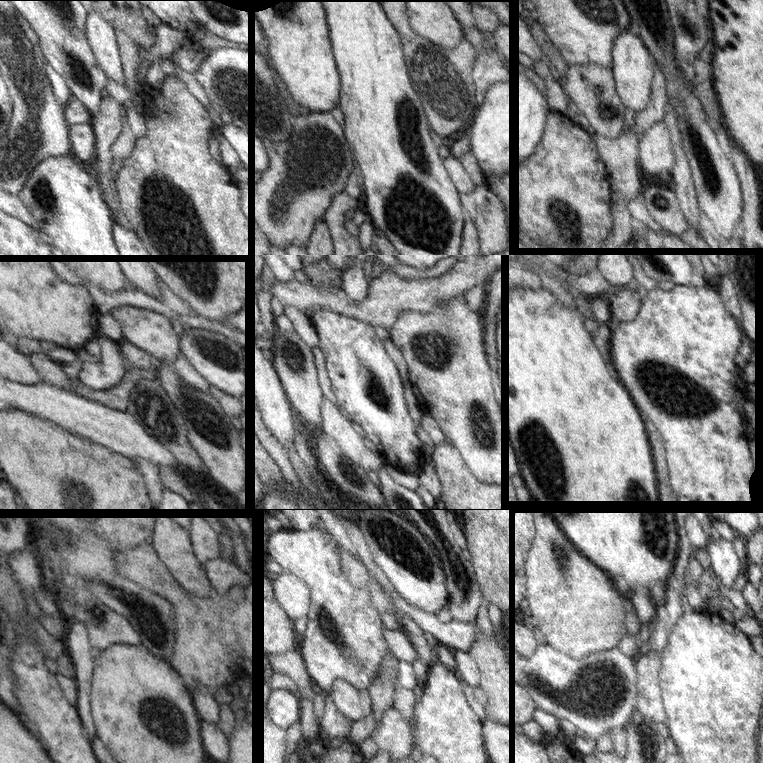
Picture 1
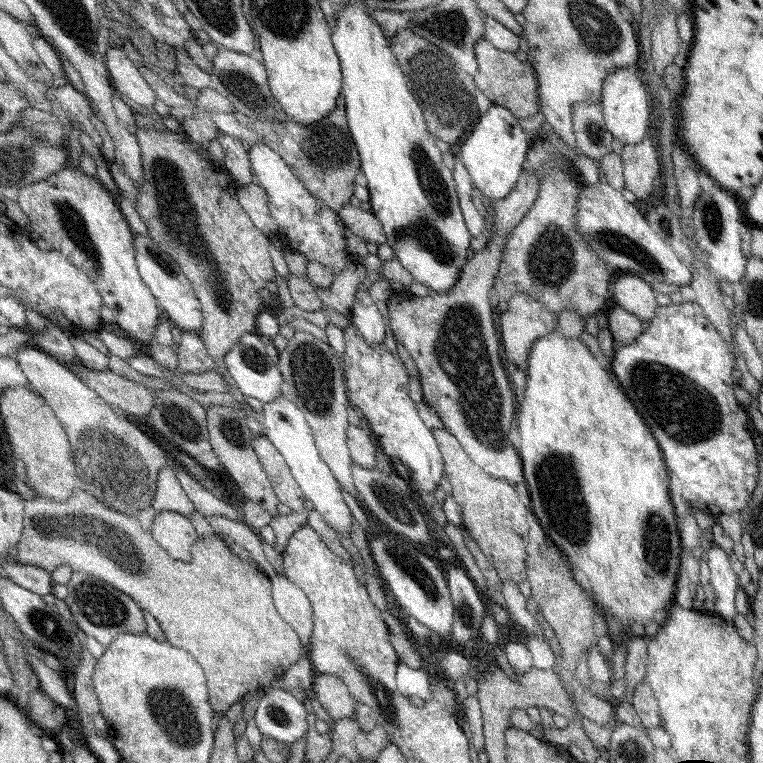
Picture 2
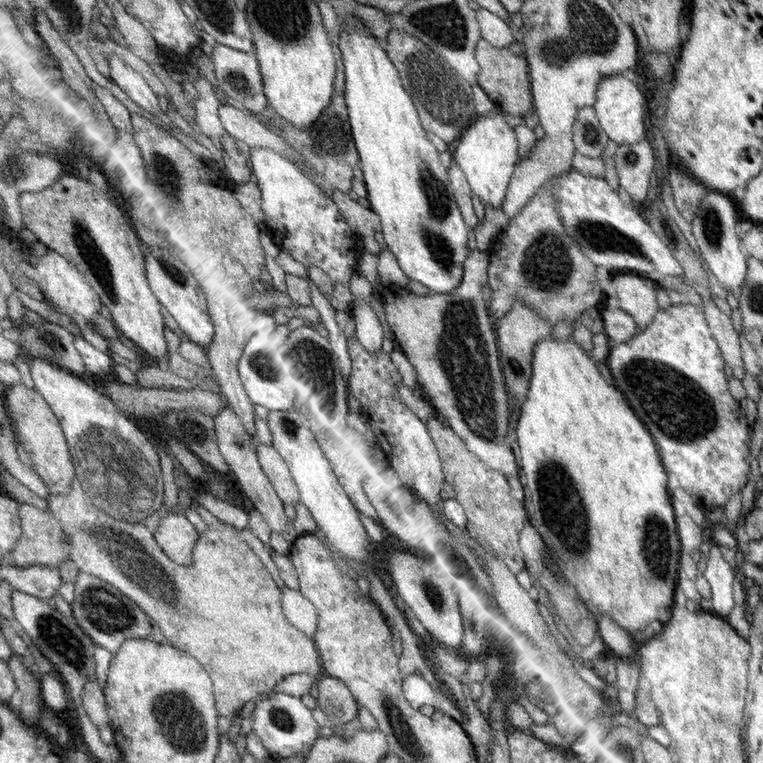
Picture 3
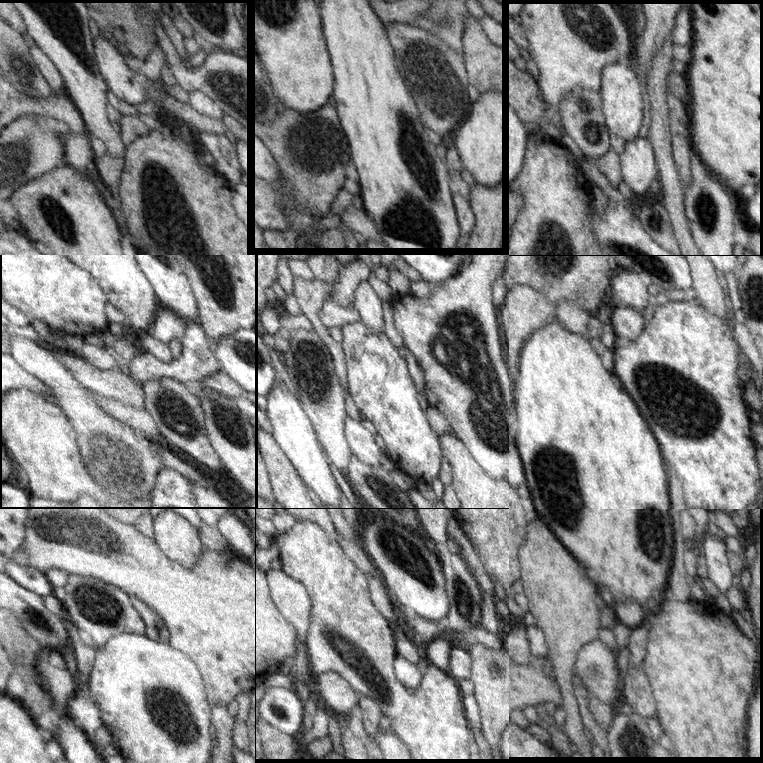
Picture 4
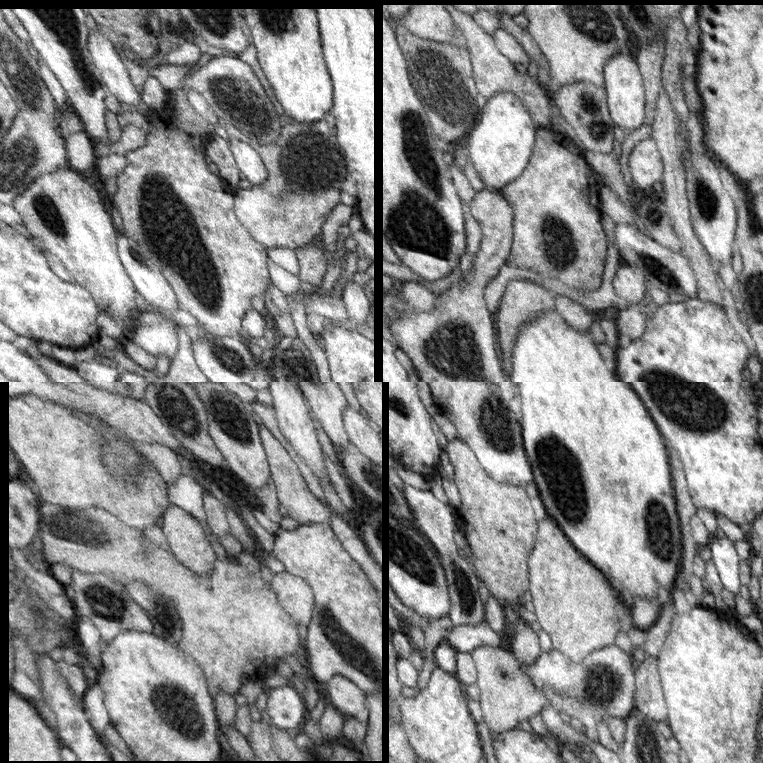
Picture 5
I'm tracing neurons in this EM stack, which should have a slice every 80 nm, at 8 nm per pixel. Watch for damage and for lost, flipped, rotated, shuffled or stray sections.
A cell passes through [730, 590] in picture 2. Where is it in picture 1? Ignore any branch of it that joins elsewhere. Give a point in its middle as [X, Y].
[724, 562]

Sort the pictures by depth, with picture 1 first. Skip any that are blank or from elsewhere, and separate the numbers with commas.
1, 5, 4, 2, 3

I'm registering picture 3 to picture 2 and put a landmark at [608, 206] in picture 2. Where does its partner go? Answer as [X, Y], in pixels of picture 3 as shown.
[604, 202]

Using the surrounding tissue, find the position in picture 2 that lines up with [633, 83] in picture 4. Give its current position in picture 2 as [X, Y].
[636, 80]

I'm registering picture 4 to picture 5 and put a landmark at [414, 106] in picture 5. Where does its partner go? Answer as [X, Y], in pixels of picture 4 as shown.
[405, 95]

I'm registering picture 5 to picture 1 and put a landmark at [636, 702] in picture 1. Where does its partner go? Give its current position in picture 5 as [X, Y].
[637, 698]

